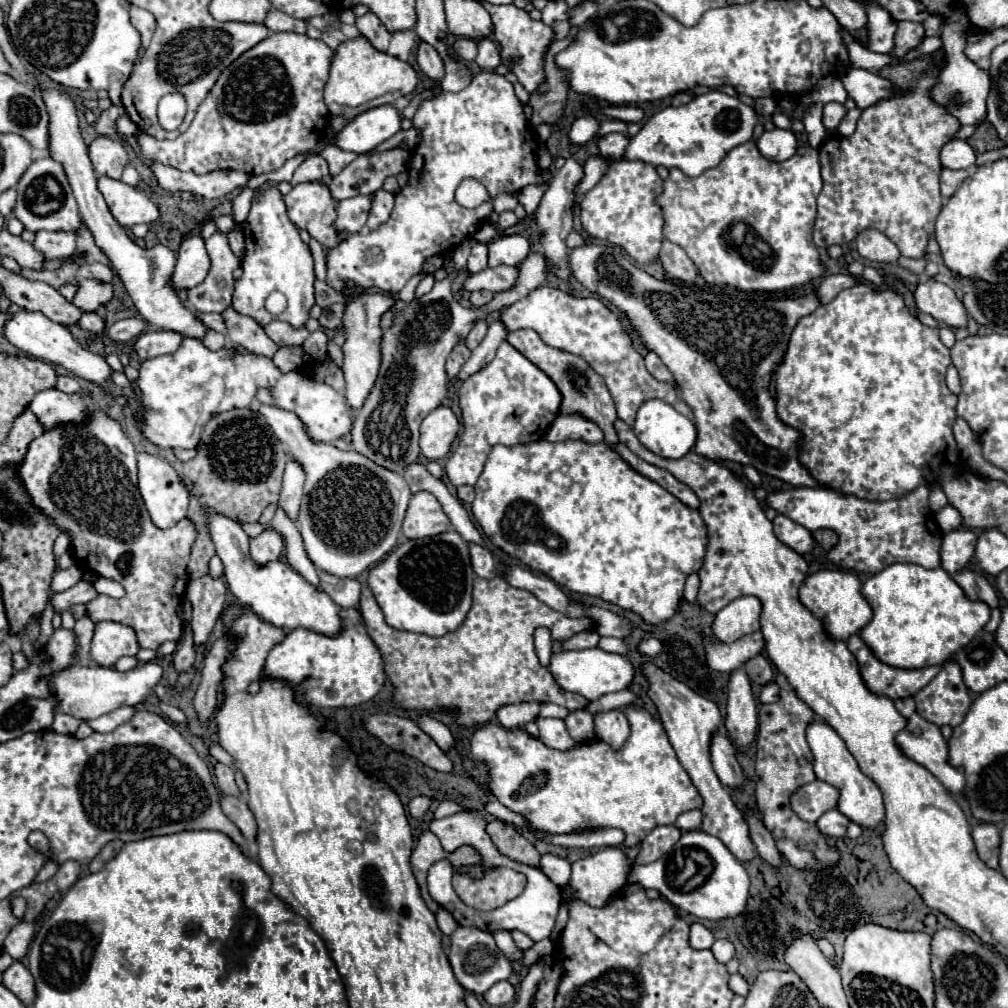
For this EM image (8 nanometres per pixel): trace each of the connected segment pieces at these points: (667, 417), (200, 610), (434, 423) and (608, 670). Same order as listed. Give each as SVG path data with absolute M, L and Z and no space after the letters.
M652 399L646 401L638 413L636 413L636 423L634 423L634 433L638 437L638 441L652 453L666 457L666 459L682 459L696 443L696 427L694 423L680 415L672 405L660 401L660 399Z
M204 575L188 583L186 597L194 607L190 621L194 645L206 645L226 605L226 585L222 581L210 579L210 575Z
M440 405L434 411L430 411L420 427L422 455L430 461L442 459L450 451L452 441L458 435L458 429L460 429L458 417L452 413L450 407Z
M600 647L582 649L582 651L552 653L548 671L552 673L554 681L564 691L578 693L578 695L586 697L588 701L596 701L606 693L614 693L614 691L620 691L620 689L628 687L632 677L634 677L634 667L632 667L632 663L628 659L624 659L622 655L616 655L616 653L608 653L608 651L600 649Z

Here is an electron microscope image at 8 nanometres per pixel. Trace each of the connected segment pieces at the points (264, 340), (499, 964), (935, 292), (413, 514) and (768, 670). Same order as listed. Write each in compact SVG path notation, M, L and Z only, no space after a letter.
M228 307L222 313L222 317L228 325L228 341L232 345L262 357L272 357L276 353L276 343L264 333L264 329L252 317L244 317L236 313L232 307Z
M458 927L452 935L450 935L450 953L448 953L448 961L454 969L454 977L458 979L458 983L476 993L482 995L484 991L488 991L494 983L508 979L512 973L512 965L510 961L498 951L496 941L492 937L492 933L480 931L476 927Z
M934 279L922 281L914 289L914 301L920 313L928 313L948 327L966 327L968 313L958 301L956 293Z
M428 491L414 493L406 511L406 519L402 525L402 533L408 539L422 539L432 537L448 531L450 521L444 513L440 501L432 497Z
M756 655L752 661L748 661L744 665L748 677L752 683L758 683L758 685L768 685L774 681L774 671L772 671L772 665L770 661L764 657L764 655Z

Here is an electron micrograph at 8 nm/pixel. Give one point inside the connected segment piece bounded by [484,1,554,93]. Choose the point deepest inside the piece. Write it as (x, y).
(526, 41)

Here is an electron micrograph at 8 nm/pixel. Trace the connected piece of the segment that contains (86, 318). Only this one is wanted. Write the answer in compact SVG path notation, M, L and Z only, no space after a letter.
M82 313L78 325L80 325L84 331L90 331L90 333L98 333L98 331L102 331L102 329L106 327L104 321L102 321L96 313Z

